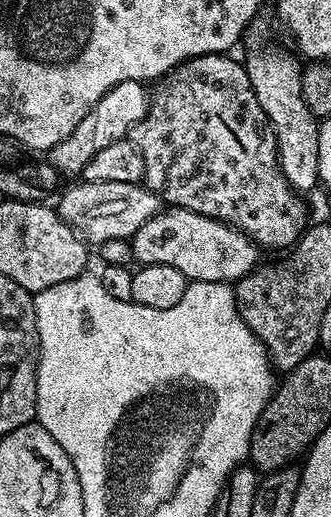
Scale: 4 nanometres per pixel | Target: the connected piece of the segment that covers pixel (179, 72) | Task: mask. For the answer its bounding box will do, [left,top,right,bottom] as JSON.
[131,53,307,249]

